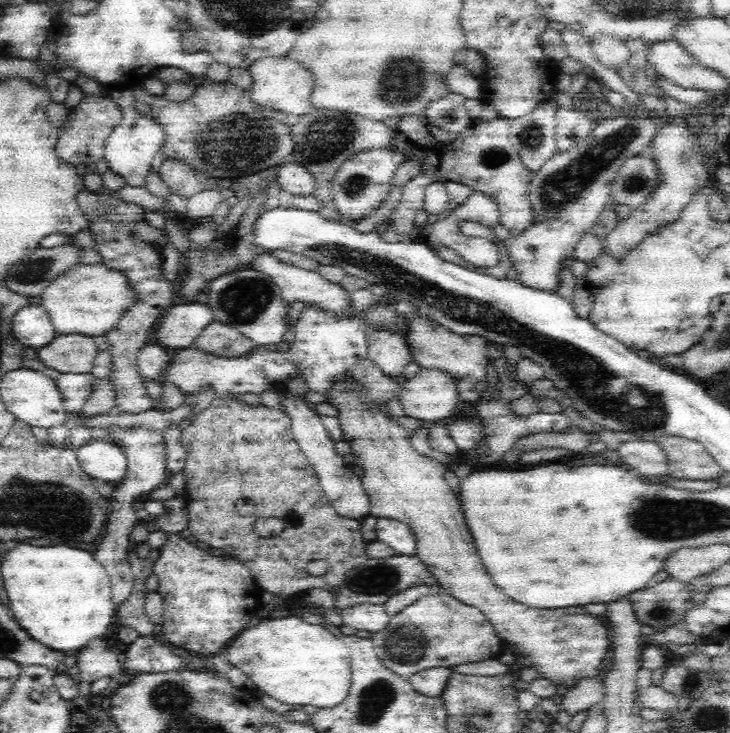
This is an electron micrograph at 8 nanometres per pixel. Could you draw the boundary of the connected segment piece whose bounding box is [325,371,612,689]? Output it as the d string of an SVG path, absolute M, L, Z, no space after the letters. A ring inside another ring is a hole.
M348 371L332 385L325 398L337 408L344 439L350 441L351 453L359 457L352 466L356 473L364 473L361 482L370 500L371 516L398 520L410 528L415 537L415 555L436 577L437 586L456 601L482 612L494 625L504 650L521 654L515 658L517 670L533 668L556 686L565 684L568 689L581 678L602 678L602 660L612 648L602 621L588 616L582 607L530 608L499 590L478 558L460 500L444 478L449 468L419 454L410 444L412 432L392 421L386 415L386 405L370 401L364 392L366 387L354 381Z

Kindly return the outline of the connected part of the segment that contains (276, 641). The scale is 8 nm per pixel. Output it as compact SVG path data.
M296 615L255 621L226 646L226 658L232 666L249 676L256 690L284 704L300 707L311 704L321 709L332 708L348 696L351 687L351 658L342 636L336 636L326 626L306 622Z

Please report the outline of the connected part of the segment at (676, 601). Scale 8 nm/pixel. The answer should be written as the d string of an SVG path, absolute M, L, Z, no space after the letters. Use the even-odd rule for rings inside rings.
M667 578L665 581L655 582L650 588L634 592L629 599L640 624L653 626L654 630L664 630L668 626L679 626L685 614L697 606L691 601L693 594L687 583Z

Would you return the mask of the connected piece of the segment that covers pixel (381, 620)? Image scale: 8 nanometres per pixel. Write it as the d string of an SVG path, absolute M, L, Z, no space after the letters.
M358 604L338 611L342 616L343 624L358 630L368 632L380 632L388 626L390 615L386 613L385 607L374 604Z

